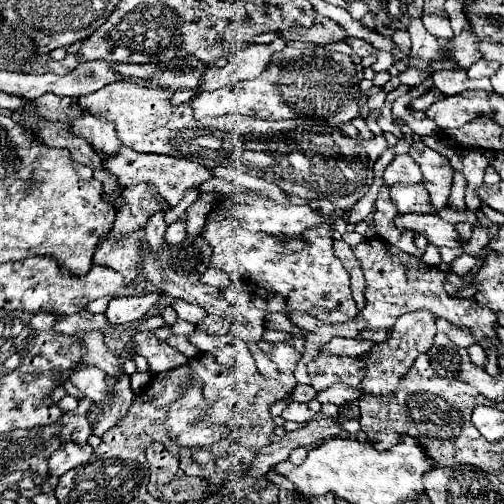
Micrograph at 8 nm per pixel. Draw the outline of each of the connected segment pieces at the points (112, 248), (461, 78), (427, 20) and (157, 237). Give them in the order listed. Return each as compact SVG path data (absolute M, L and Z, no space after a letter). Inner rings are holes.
M133 231L131 235L125 235L121 241L111 243L107 237L103 239L101 247L97 247L93 255L93 265L105 265L115 269L123 275L125 283L133 283L137 271L139 271L139 259L141 259L141 245L143 243L143 231Z
M459 69L459 71L437 71L433 75L433 81L435 81L435 87L443 95L459 95L459 93L465 93L465 91L475 91L475 89L493 93L491 81L487 77L477 79L477 81L471 81L467 77L467 71L465 69Z
M425 13L421 17L425 29L435 37L451 37L451 23L447 17L441 17L437 13Z
M157 211L155 215L151 215L151 219L145 225L145 239L153 253L157 253L167 243L165 229L167 229L167 223L163 221L163 211Z

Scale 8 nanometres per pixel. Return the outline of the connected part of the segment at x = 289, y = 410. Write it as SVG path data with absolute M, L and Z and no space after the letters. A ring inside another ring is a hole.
M289 403L285 411L281 413L285 421L297 421L297 423L307 423L313 419L313 411L305 403Z

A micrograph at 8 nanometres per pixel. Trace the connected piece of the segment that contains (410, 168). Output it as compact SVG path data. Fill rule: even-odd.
M397 155L383 173L385 183L395 185L395 183L423 183L423 175L419 169L419 163L411 155Z

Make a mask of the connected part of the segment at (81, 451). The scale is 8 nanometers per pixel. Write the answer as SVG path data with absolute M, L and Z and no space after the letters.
M75 441L61 443L61 447L57 451L53 451L53 455L49 457L49 475L61 477L71 467L77 467L77 465L89 461L91 453L93 453L93 447L87 443L85 445L79 445Z

